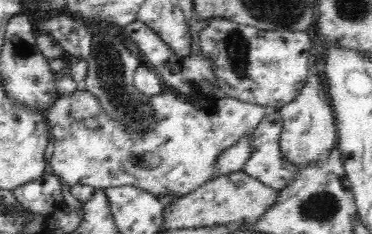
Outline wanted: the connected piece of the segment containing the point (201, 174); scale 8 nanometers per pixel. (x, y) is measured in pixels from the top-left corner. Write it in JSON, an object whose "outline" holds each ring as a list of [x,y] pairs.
{"outline":[[[165,90],[159,95],[150,96],[150,108],[152,109],[153,121],[156,120],[156,125],[144,133],[131,133],[127,129],[124,121],[117,121],[110,114],[104,111],[100,101],[91,95],[88,91],[74,91],[71,95],[64,95],[64,97],[59,97],[59,99],[46,111],[47,123],[50,129],[50,133],[54,135],[54,152],[51,156],[51,160],[48,164],[49,169],[60,179],[60,181],[67,188],[73,185],[89,185],[93,188],[101,188],[106,190],[108,187],[120,187],[122,185],[134,185],[134,187],[139,187],[140,189],[152,194],[156,198],[161,196],[178,196],[178,198],[189,195],[206,184],[206,181],[212,181],[216,178],[214,174],[214,169],[216,169],[217,156],[221,154],[225,149],[232,147],[240,138],[244,135],[251,135],[256,130],[256,127],[260,125],[264,119],[266,119],[270,114],[278,111],[278,108],[263,107],[253,104],[248,104],[244,101],[239,101],[230,97],[220,99],[211,103],[208,107],[198,108],[196,105],[190,105],[186,99],[179,97],[171,90]]]}

